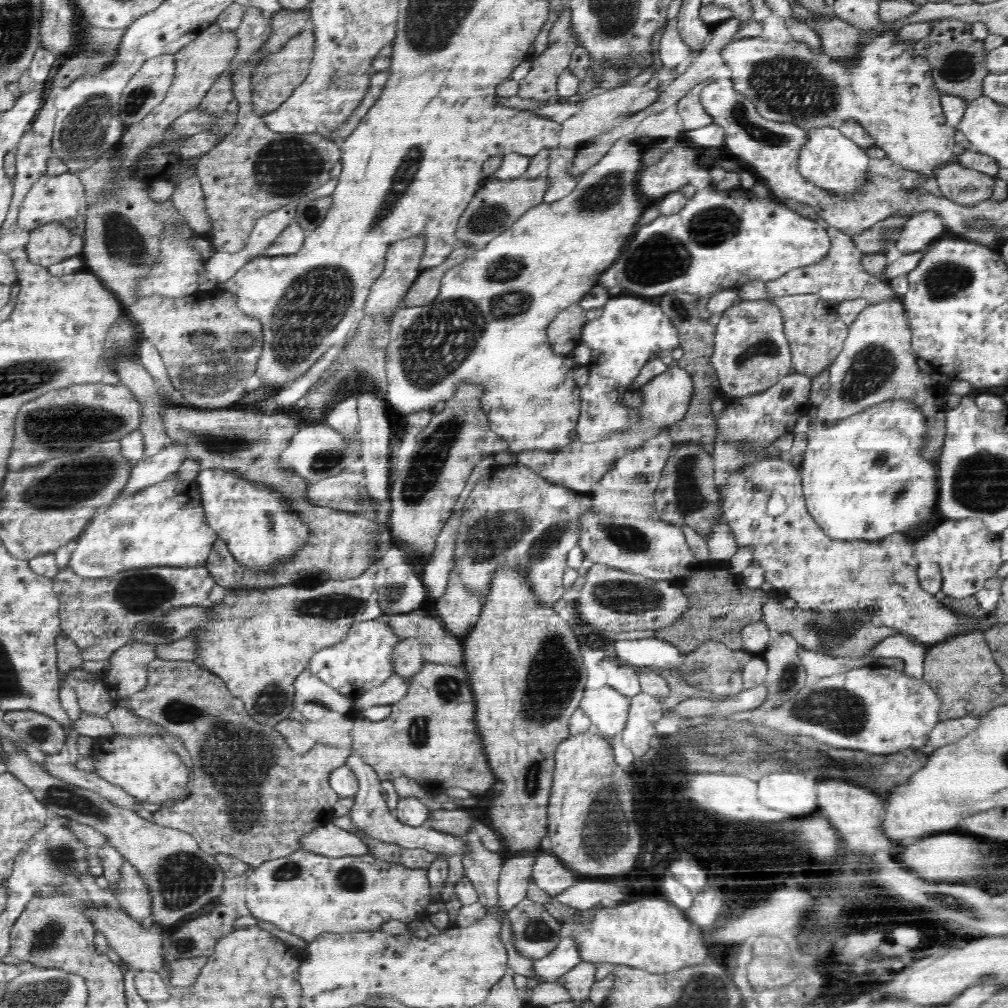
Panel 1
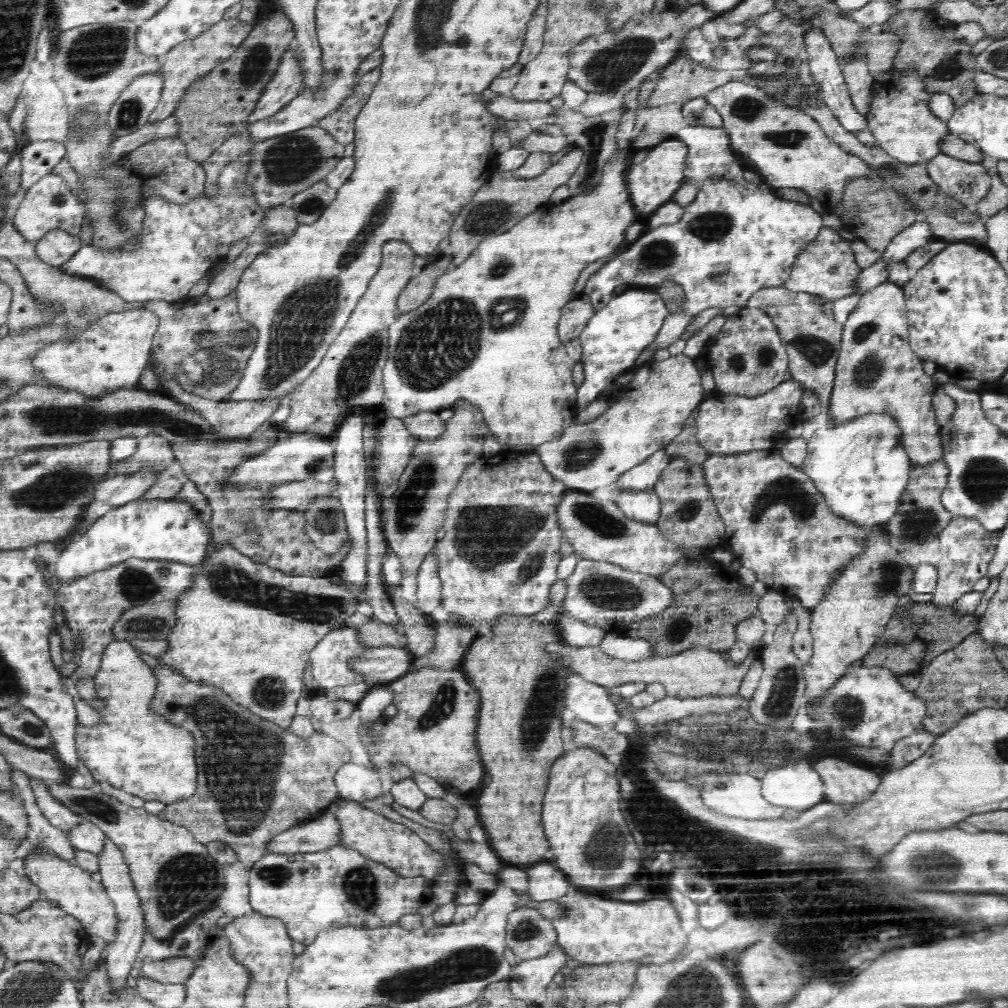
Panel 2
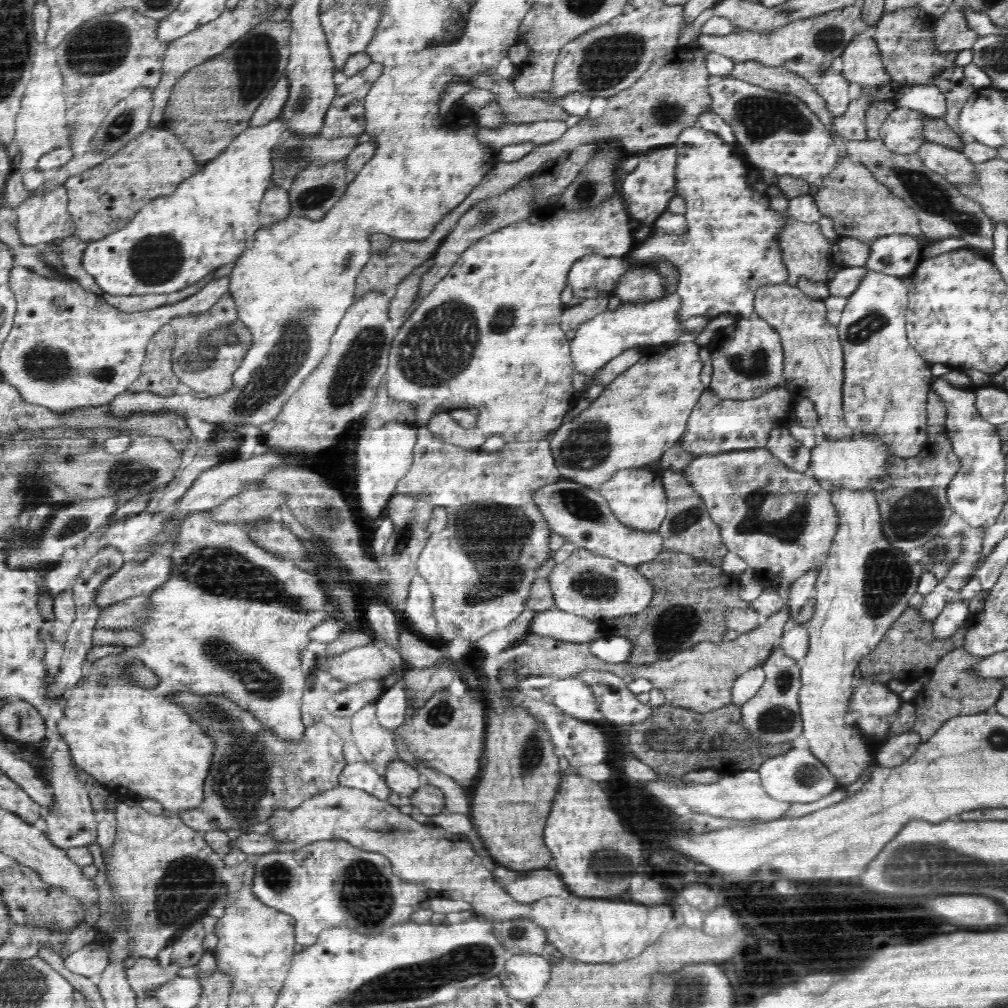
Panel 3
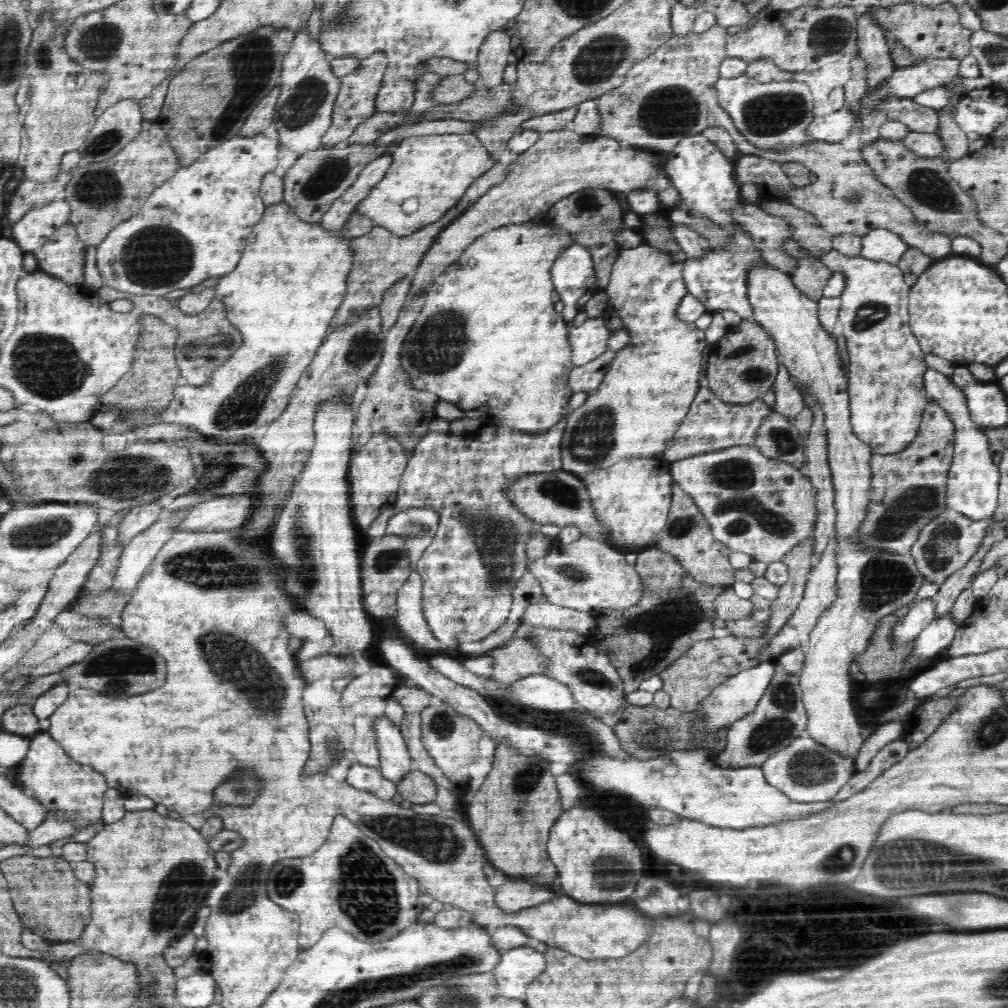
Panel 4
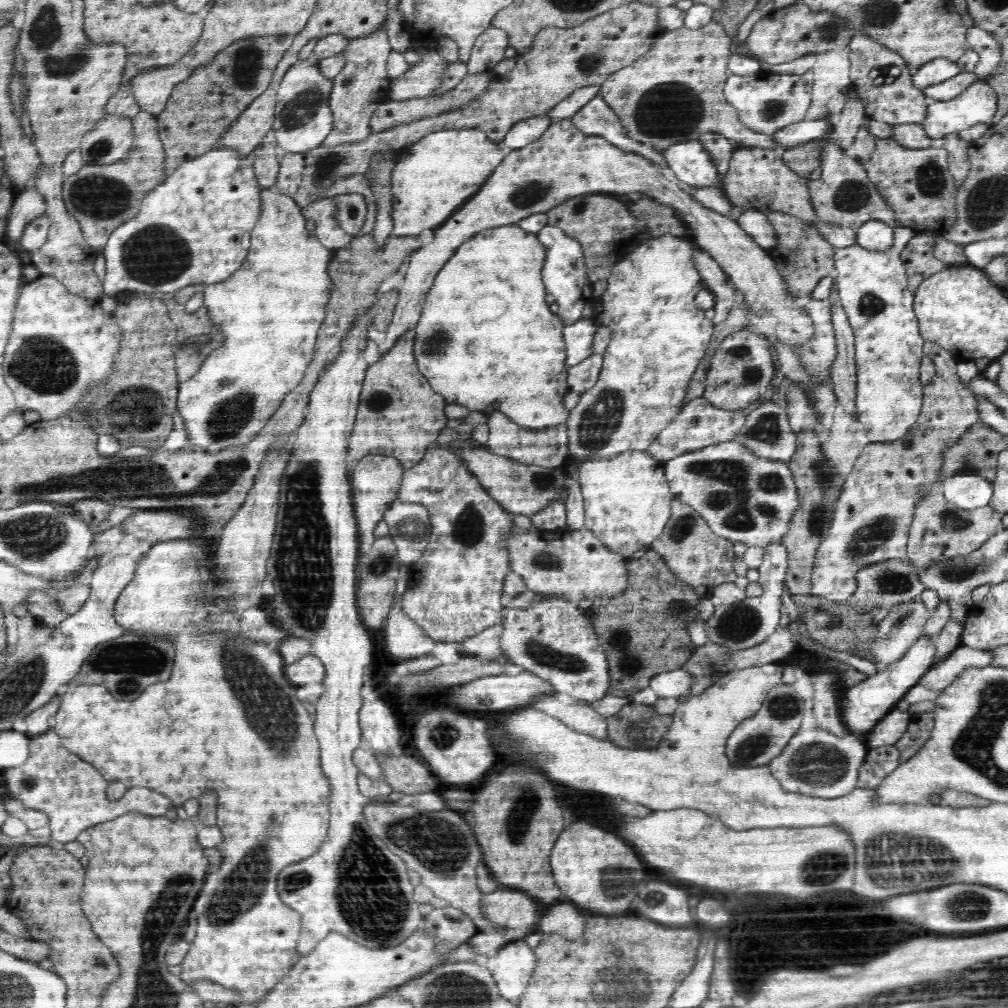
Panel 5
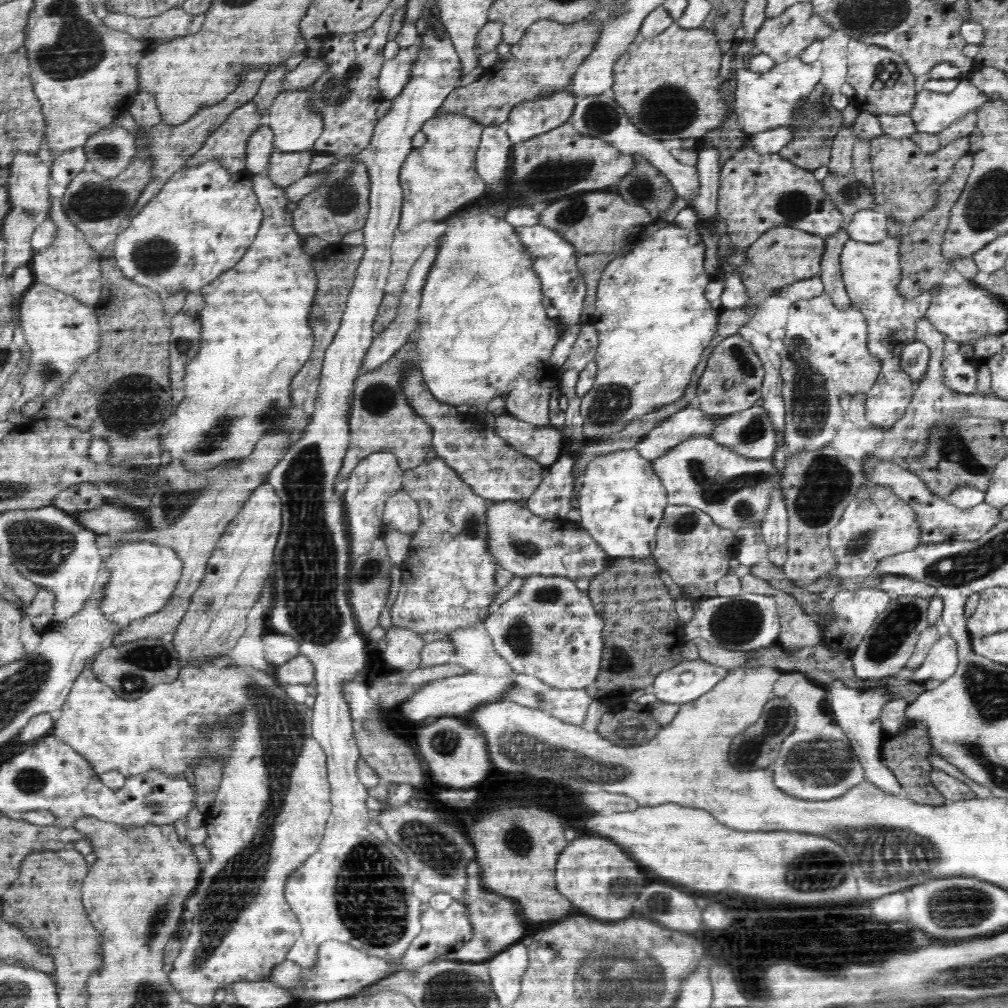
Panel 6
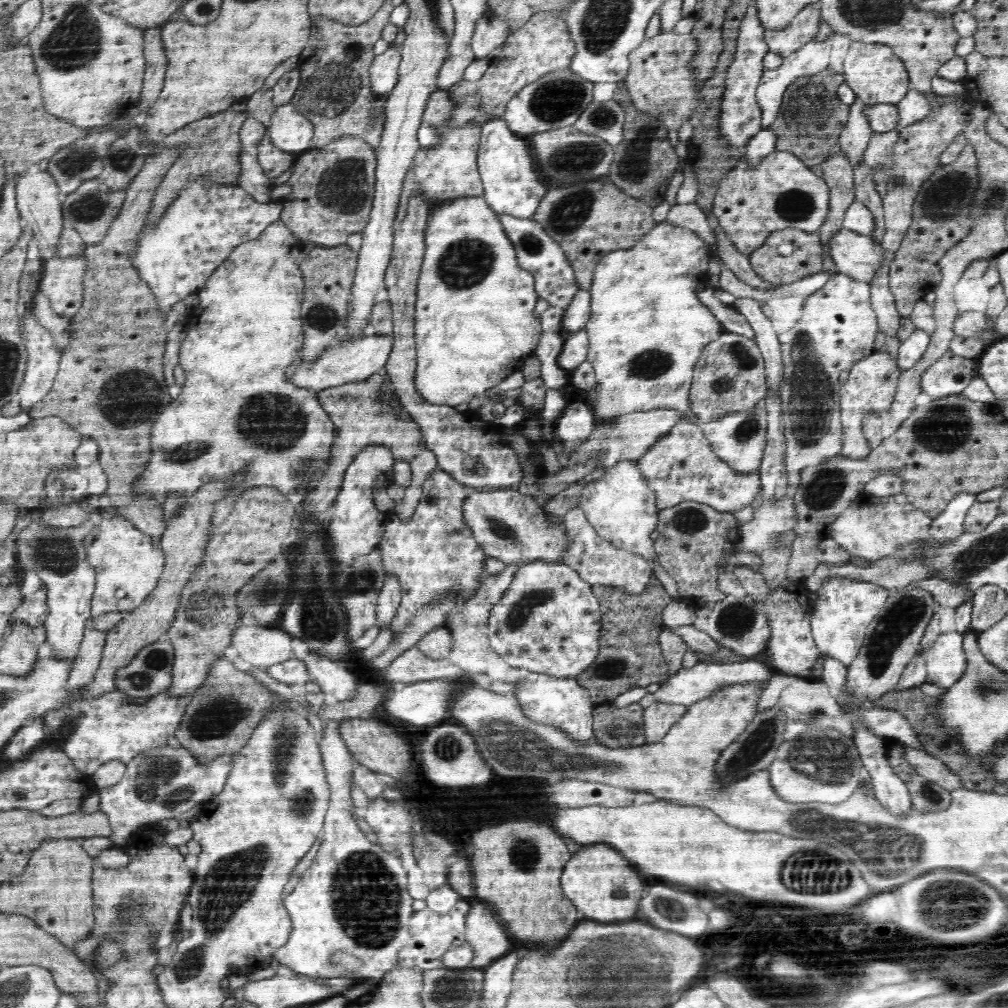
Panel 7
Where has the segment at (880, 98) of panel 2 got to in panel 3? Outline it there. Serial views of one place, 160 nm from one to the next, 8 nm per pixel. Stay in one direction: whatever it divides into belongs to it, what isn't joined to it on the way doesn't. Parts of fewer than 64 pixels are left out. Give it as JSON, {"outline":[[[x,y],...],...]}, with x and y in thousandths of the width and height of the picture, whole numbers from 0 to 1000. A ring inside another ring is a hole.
{"outline":[[[889,106],[877,119],[872,138],[889,153],[907,153],[920,141],[917,132],[917,112],[899,106]]]}

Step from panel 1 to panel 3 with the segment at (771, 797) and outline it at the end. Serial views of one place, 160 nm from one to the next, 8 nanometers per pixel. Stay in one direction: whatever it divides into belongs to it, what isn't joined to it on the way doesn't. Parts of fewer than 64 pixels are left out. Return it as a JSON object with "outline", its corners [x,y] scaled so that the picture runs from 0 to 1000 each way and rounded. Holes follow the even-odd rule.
{"outline":[[[795,728],[786,735],[786,744],[760,754],[753,766],[759,785],[768,793],[778,796],[808,796],[832,782],[825,767],[804,746],[802,735]]]}

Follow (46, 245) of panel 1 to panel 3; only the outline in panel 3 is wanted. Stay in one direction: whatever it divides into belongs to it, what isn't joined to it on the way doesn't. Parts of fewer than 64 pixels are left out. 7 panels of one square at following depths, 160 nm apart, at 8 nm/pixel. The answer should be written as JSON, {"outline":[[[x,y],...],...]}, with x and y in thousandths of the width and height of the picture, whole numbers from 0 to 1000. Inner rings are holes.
{"outline":[[[74,233],[63,237],[57,237],[57,245],[61,261],[63,263],[63,274],[74,278],[83,288],[95,291],[101,290],[99,284],[95,282],[92,274],[89,274],[81,263],[83,247],[86,241],[79,238]]]}

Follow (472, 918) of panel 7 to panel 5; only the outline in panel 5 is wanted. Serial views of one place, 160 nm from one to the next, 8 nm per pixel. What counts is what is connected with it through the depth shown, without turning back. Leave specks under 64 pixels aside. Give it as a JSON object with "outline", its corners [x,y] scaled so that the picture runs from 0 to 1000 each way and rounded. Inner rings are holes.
{"outline":[[[494,881],[478,890],[478,906],[506,929],[522,929],[536,914],[536,899],[522,887]]]}

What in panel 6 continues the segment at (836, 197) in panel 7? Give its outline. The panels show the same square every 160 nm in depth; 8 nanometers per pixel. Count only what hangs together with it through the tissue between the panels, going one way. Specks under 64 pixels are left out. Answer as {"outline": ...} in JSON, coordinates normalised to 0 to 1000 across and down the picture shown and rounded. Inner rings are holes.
{"outline":[[[835,123],[826,140],[823,161],[820,166],[823,172],[827,172],[831,176],[846,173],[846,145],[850,136],[845,127],[845,123]],[[840,225],[827,230],[827,234],[821,234],[817,242],[817,254],[814,258],[813,276],[816,280],[816,285],[821,294],[825,297],[825,302],[829,306],[841,306],[844,302],[838,282],[834,273],[833,254],[837,246],[837,242],[843,238]]]}

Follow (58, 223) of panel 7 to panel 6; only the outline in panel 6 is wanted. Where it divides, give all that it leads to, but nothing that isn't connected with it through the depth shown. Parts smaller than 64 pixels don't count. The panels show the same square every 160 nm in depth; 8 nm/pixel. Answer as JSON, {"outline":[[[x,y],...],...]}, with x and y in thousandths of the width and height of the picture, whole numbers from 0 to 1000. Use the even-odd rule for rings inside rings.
{"outline":[[[22,150],[14,152],[12,161],[8,165],[10,168],[9,180],[5,185],[5,188],[9,190],[9,201],[14,209],[34,212],[49,210],[50,192],[48,191],[48,184],[51,182],[52,164],[53,160],[45,162],[38,154]]]}

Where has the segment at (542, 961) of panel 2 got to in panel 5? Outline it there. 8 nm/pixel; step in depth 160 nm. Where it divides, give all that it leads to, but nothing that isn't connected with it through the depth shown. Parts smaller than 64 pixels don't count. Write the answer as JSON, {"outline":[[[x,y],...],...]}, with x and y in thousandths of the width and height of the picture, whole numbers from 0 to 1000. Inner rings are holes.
{"outline":[[[522,935],[500,938],[492,948],[486,949],[482,959],[489,966],[496,986],[502,992],[516,990],[530,964],[532,948]]]}

